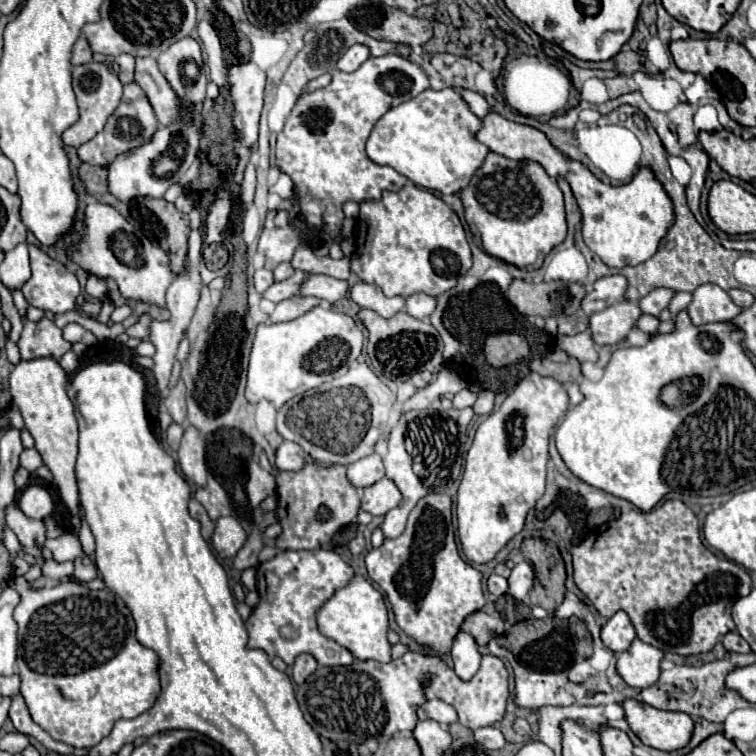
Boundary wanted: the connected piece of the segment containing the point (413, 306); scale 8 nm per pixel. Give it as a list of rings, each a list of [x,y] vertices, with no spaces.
[[[414,293],[414,295],[406,297],[406,313],[416,319],[430,317],[432,311],[436,309],[436,301],[438,299],[428,293]]]

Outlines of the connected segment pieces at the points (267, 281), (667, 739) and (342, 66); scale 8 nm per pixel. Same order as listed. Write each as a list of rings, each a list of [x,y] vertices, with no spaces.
[[[258,269],[254,273],[254,285],[256,285],[258,293],[264,293],[272,283],[274,283],[274,277],[272,277],[270,269]]]
[[[636,699],[622,701],[626,721],[636,737],[654,749],[674,751],[690,741],[694,721],[680,711],[664,711]]]
[[[356,43],[338,59],[338,69],[340,71],[348,71],[348,73],[356,71],[368,57],[370,57],[370,49],[366,45]]]

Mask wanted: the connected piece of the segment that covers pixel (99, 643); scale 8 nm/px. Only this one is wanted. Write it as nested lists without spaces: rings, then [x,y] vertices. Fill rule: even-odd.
[[[12,577],[8,581],[10,587],[14,587],[18,593],[20,593],[20,603],[14,611],[14,619],[20,627],[18,631],[18,671],[20,671],[20,679],[22,679],[22,685],[20,685],[20,693],[22,697],[26,699],[26,705],[30,709],[30,715],[32,719],[56,741],[62,741],[62,743],[68,743],[68,745],[74,745],[74,747],[94,747],[96,743],[100,743],[100,739],[104,739],[114,723],[118,719],[134,719],[138,717],[140,713],[144,713],[148,707],[152,707],[152,699],[156,699],[156,691],[160,689],[158,683],[156,683],[156,653],[148,647],[144,647],[136,637],[134,637],[134,619],[132,619],[132,613],[128,611],[128,607],[124,607],[122,603],[116,603],[116,595],[112,591],[92,591],[80,583],[74,583],[74,581],[60,581],[58,585],[54,587],[42,587],[42,589],[32,589],[30,583],[24,579],[24,577]],[[56,691],[62,695],[64,699],[64,705],[56,705]]]

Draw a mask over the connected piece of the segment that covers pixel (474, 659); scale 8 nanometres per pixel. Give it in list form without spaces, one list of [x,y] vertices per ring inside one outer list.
[[[460,631],[454,637],[452,649],[450,649],[450,659],[454,663],[454,671],[460,679],[470,679],[478,671],[480,651],[478,651],[478,645],[470,633]]]

